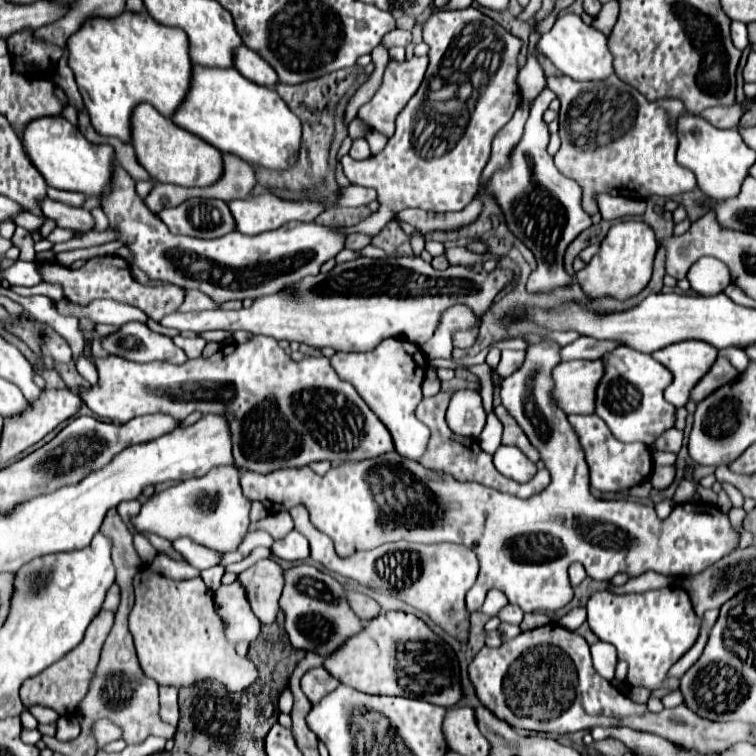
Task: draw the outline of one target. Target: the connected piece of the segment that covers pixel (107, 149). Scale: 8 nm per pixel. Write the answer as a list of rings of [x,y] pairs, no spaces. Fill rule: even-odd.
[[[45,116],[29,122],[23,130],[23,148],[27,158],[41,170],[47,186],[59,190],[73,190],[85,196],[103,196],[109,192],[115,152],[109,144],[89,142],[69,120],[63,116]]]

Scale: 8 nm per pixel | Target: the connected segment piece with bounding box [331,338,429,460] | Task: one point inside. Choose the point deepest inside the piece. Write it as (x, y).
(389, 378)

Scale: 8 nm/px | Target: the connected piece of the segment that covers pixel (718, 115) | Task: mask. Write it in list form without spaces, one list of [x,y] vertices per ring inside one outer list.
[[[735,102],[733,106],[713,106],[699,116],[705,116],[717,128],[737,128],[741,116],[747,112],[747,104]]]

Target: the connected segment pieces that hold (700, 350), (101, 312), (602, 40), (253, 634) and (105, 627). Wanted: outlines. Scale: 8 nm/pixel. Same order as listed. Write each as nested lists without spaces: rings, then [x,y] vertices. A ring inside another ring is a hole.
[[[675,342],[663,350],[653,352],[653,358],[673,372],[673,382],[665,390],[665,398],[675,406],[683,408],[695,384],[705,376],[717,358],[717,350],[707,342]]]
[[[59,300],[55,306],[57,306],[59,314],[75,316],[79,320],[79,328],[83,332],[85,344],[91,340],[93,328],[99,322],[101,324],[123,326],[127,322],[143,322],[143,324],[147,324],[147,320],[149,320],[139,308],[127,306],[123,302],[113,302],[113,300],[97,300],[97,302],[91,302],[87,308],[79,308],[79,306],[73,306],[71,302]]]
[[[563,14],[553,28],[541,36],[539,50],[573,80],[601,80],[613,74],[613,56],[607,48],[607,38],[593,26],[587,26],[577,14]]]
[[[239,582],[229,586],[219,586],[215,592],[215,606],[221,620],[227,624],[227,638],[237,644],[241,640],[253,642],[257,638],[261,622],[251,612],[251,606],[245,596],[245,588]]]
[[[107,612],[97,614],[93,618],[93,622],[89,624],[81,644],[77,644],[59,662],[55,662],[47,670],[43,670],[41,676],[35,676],[35,678],[29,678],[29,680],[23,682],[23,686],[21,686],[21,700],[23,700],[23,704],[27,708],[33,706],[33,704],[41,704],[41,706],[53,708],[61,716],[75,712],[77,702],[81,702],[81,698],[89,690],[89,682],[91,682],[91,678],[95,674],[95,668],[97,668],[97,662],[99,662],[99,650],[101,650],[105,638],[109,634],[109,628],[111,628],[111,616]]]

